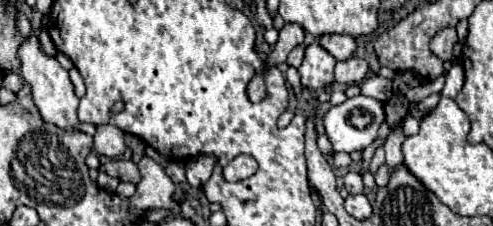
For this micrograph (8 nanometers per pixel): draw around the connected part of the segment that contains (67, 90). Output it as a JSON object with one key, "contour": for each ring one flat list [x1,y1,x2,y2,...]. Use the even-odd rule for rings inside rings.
{"contour":[[33,34,29,36,21,46,19,46,19,62,21,62,21,76,29,82,31,92,33,92,33,100,43,116,45,122,51,122,55,126,61,128,73,128,79,126,83,132,87,134,95,134,95,126,93,124,83,124,77,118,77,106,79,106,79,98,73,92,73,84,69,80,69,72,61,68,61,64,57,62,55,56,49,56,43,52,39,38]]}

